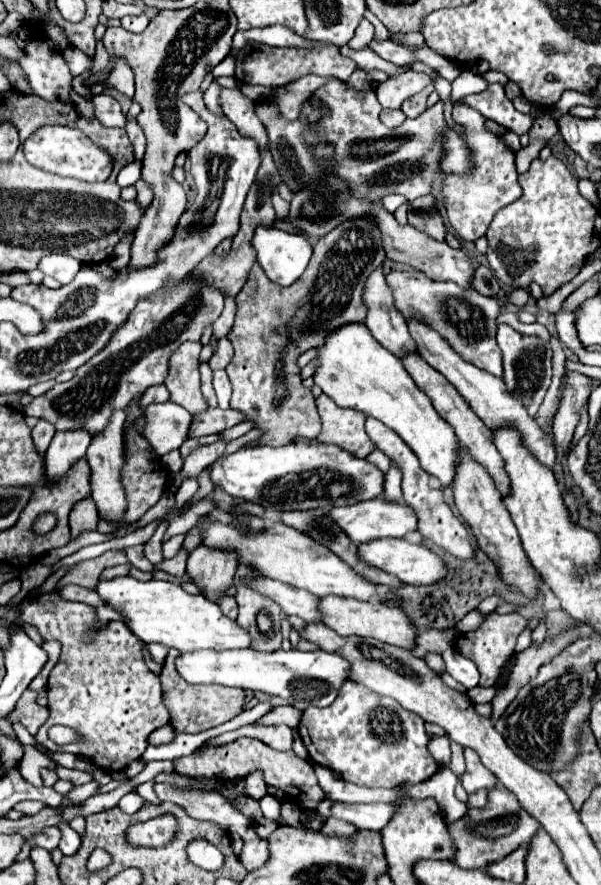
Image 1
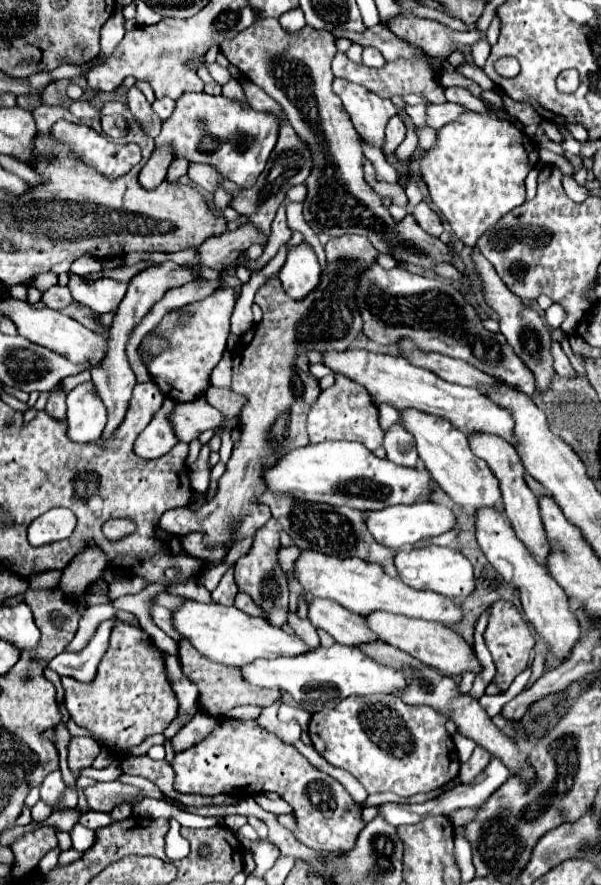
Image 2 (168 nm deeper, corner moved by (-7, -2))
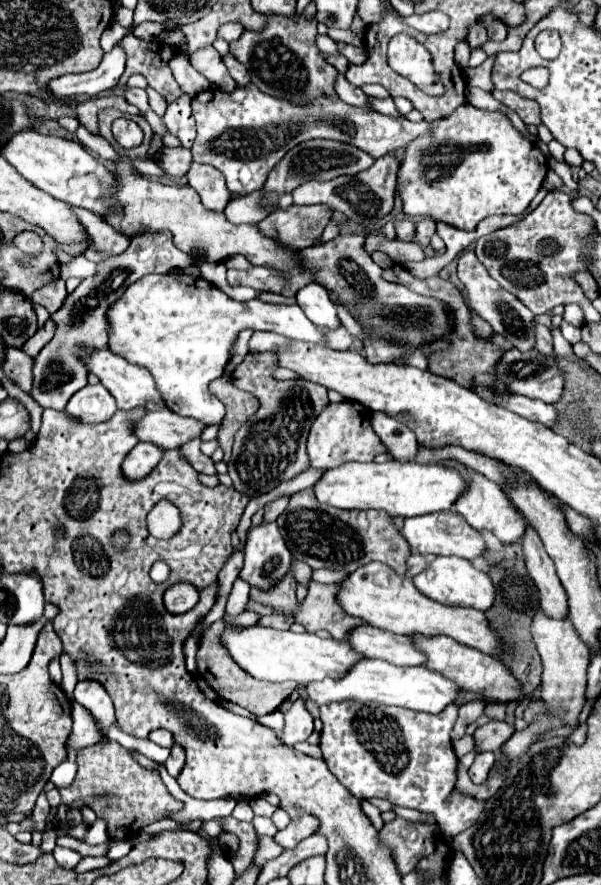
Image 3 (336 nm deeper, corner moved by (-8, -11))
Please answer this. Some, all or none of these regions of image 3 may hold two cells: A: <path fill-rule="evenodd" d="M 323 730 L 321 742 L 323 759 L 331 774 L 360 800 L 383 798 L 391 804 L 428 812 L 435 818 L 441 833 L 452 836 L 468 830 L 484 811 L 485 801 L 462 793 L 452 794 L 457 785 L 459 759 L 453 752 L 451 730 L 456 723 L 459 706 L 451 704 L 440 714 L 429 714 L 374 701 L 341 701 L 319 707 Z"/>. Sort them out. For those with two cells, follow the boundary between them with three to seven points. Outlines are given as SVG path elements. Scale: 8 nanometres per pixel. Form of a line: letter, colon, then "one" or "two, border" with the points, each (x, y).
A: one

